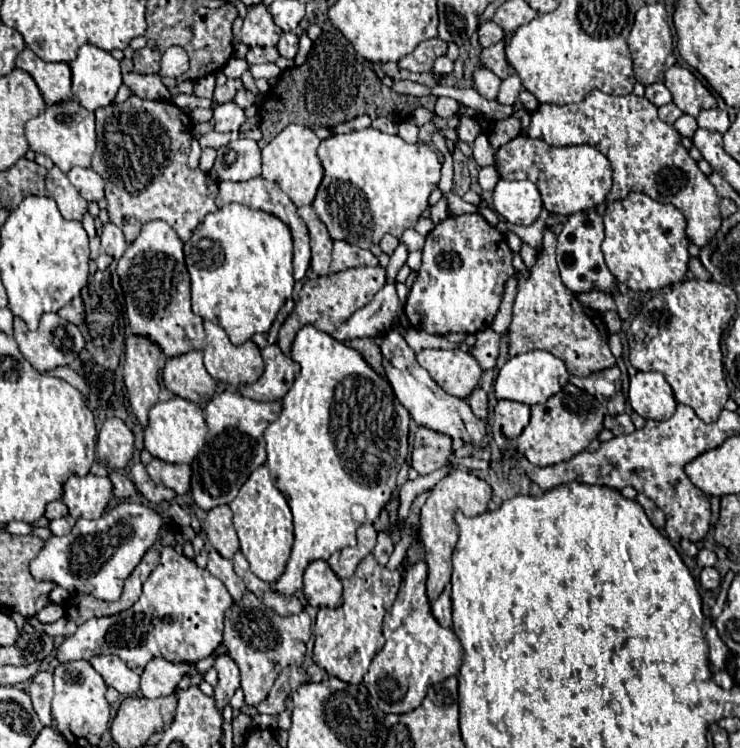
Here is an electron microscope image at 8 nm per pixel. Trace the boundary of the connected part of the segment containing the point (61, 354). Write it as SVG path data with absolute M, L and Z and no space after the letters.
M53 312L43 314L41 326L39 326L35 332L31 332L31 330L27 328L27 324L25 324L19 316L15 316L15 334L13 334L13 336L15 336L17 344L19 344L21 354L27 358L27 362L29 362L37 372L49 372L49 370L53 370L53 368L57 368L57 366L67 366L67 364L71 364L71 362L79 356L79 352L83 350L83 346L85 346L85 340L83 340L79 328L77 328L75 324L59 318L59 316L53 314Z

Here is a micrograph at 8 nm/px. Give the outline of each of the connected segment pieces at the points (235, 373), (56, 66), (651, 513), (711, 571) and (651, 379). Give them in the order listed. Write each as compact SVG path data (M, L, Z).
M205 320L203 324L207 334L207 346L203 350L207 372L215 380L233 386L253 384L263 374L263 360L259 348L251 340L235 346L219 324L213 324L209 320Z
M31 48L17 56L17 68L29 72L37 82L45 104L55 104L73 98L71 94L71 68L65 62L45 62Z
M639 494L639 496L637 496L637 502L645 508L645 514L647 514L649 520L653 522L653 526L659 528L659 530L663 530L663 526L665 526L665 514L663 514L645 494Z
M705 568L701 572L701 576L699 576L699 584L705 590L715 590L721 584L721 576L719 576L719 572L715 568Z
M637 372L631 378L629 404L639 416L651 420L669 420L677 406L673 390L661 372Z

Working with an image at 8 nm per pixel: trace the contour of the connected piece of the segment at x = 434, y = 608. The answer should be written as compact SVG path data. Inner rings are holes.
M447 586L435 602L431 602L431 612L441 626L451 628L451 586Z

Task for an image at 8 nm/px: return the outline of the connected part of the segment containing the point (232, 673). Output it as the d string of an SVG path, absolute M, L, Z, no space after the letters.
M221 654L215 660L215 670L219 672L219 682L215 686L213 698L217 708L223 710L229 704L233 692L239 688L239 668L227 654Z

